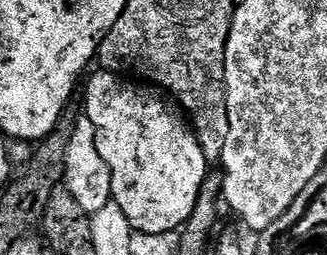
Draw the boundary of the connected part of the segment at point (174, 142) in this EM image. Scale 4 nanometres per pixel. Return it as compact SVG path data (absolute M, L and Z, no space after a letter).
M112 69L103 70L96 72L93 70L87 76L89 79L86 118L96 127L100 158L112 173L111 194L116 194L115 202L125 211L133 228L139 234L179 232L187 224L190 213L194 213L202 185L210 174L210 168L208 168L210 160L205 157L200 140L196 138L193 128L185 122L181 112L175 106L172 108L167 103L169 100L155 86L145 85L131 78L123 79L120 76L123 74Z

